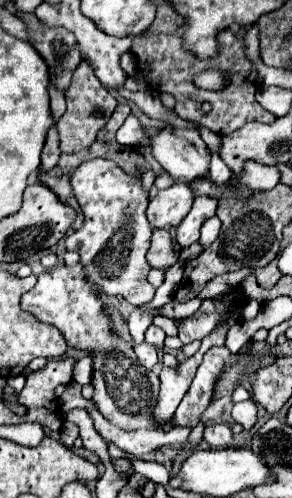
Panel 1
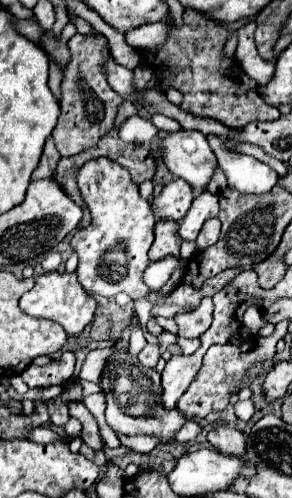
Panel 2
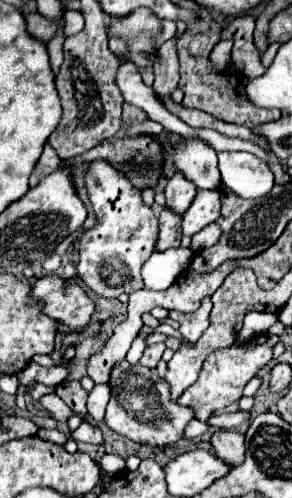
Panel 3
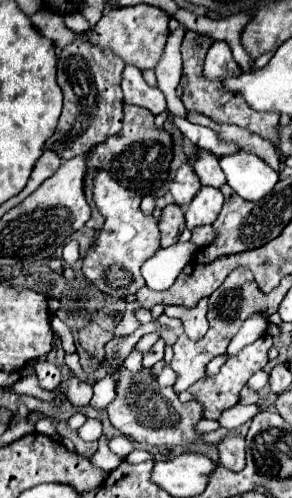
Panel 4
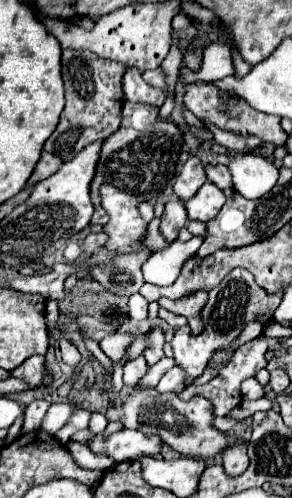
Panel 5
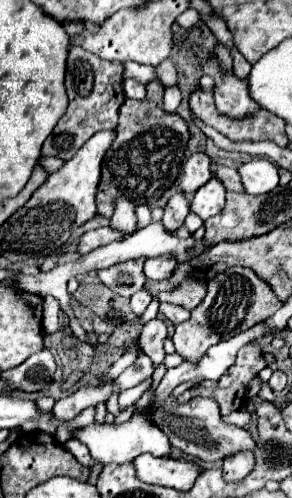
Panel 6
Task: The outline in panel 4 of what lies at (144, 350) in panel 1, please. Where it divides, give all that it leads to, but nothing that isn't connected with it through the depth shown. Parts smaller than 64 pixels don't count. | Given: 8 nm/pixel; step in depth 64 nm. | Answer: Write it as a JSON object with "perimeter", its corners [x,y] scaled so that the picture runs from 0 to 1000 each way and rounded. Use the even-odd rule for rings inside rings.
{"perimeter":[[[548,679],[500,711],[493,711],[493,739],[521,739],[541,723],[562,719],[562,683]]]}

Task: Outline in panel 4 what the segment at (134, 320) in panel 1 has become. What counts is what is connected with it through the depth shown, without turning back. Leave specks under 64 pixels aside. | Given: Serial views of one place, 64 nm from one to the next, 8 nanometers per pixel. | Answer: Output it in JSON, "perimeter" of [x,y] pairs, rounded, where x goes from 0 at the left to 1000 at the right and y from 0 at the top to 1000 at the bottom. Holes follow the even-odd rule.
{"perimeter":[[[452,703],[452,711],[425,723],[425,739],[438,743],[438,747],[452,747],[452,751],[473,751],[493,735],[486,735],[486,711],[479,707],[466,707],[466,703]]]}

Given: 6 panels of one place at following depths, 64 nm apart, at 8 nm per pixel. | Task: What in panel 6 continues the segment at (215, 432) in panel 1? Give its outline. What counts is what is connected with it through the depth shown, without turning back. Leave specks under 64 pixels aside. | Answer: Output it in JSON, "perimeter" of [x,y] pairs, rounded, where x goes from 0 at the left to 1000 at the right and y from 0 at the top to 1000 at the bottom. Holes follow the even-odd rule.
{"perimeter":[[[849,904],[842,908],[822,908],[808,916],[767,920],[767,940],[760,940],[767,964],[774,968],[822,968],[822,964],[836,964],[863,948],[870,932],[877,932],[870,928],[870,916]]]}

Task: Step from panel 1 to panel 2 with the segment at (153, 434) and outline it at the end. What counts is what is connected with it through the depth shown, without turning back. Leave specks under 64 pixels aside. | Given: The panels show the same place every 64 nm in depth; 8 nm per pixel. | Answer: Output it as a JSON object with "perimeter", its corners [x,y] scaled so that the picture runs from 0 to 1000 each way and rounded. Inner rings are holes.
{"perimeter":[[[637,847],[630,851],[630,859],[596,876],[596,884],[610,884],[610,888],[664,888],[671,884],[671,876],[692,867],[692,855],[678,851],[678,847]],[[404,871],[404,880],[411,880],[411,888],[425,896],[438,896],[452,904],[473,904],[473,908],[521,908],[534,900],[534,892],[541,892],[534,880],[486,876],[486,871],[479,876],[425,876],[425,871]]]}

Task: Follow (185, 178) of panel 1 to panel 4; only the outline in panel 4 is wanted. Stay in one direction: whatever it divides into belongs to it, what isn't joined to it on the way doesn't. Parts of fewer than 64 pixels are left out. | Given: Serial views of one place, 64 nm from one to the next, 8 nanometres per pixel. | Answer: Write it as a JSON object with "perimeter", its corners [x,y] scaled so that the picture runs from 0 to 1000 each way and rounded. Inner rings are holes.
{"perimeter":[[[692,301],[678,309],[678,321],[664,325],[664,337],[671,337],[671,349],[685,353],[685,365],[699,373],[733,373],[733,378],[760,378],[774,369],[774,353],[753,337],[753,325],[733,309]]]}

